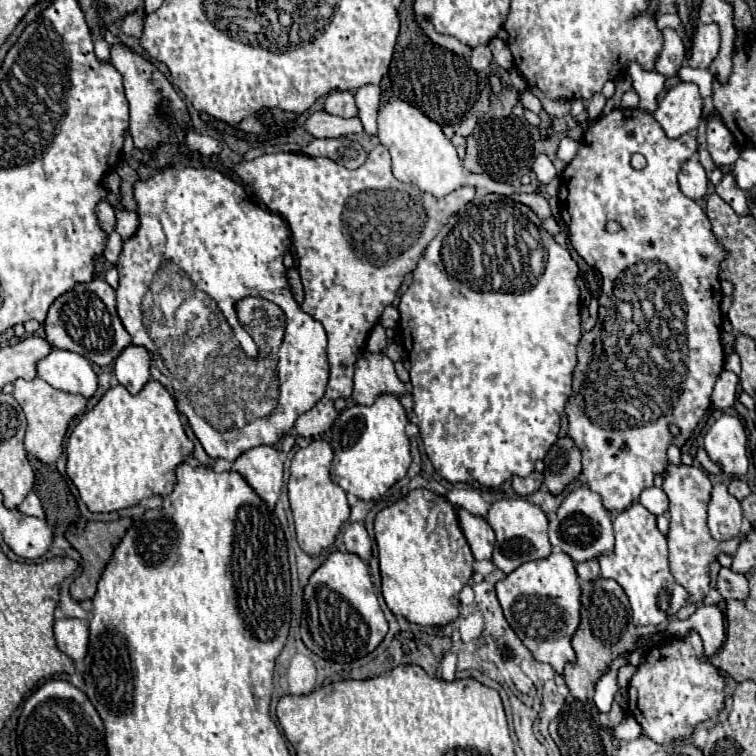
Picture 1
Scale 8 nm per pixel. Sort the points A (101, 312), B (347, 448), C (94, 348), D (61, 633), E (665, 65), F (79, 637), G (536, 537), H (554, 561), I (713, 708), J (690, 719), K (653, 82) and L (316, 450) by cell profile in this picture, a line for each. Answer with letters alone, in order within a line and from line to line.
A C
B
D F
E
G
H
I J
K
L

